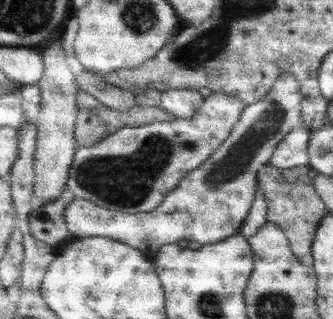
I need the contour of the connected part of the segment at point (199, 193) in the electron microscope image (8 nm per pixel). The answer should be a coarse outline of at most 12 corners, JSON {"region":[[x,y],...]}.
{"region":[[282,72],[232,133],[144,214],[74,198],[70,234],[151,261],[239,234],[266,165],[303,127]]}

